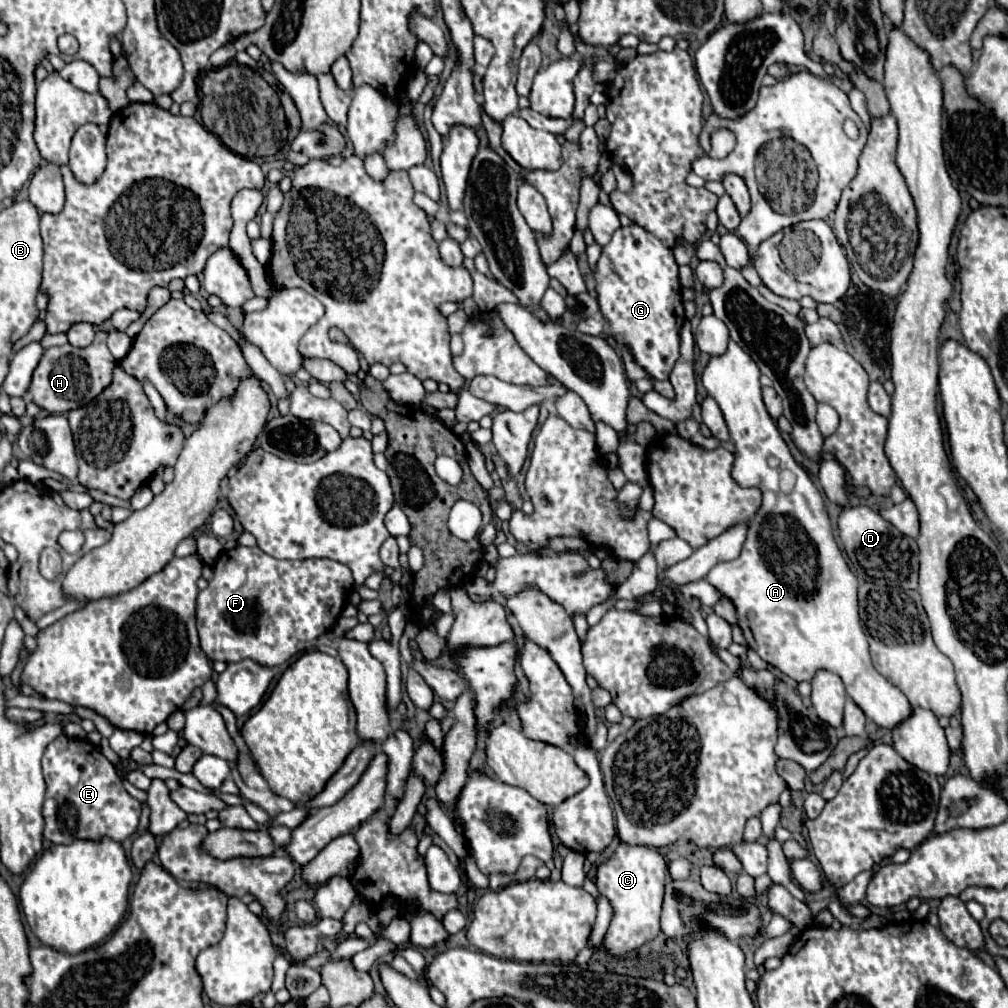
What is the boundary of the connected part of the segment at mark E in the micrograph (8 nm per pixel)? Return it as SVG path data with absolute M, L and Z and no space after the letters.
M59 735L43 753L43 775L47 783L43 805L43 837L47 841L55 845L69 845L77 839L101 841L107 837L123 843L135 833L141 815L141 803L125 791L115 765L107 761L97 745L89 743L87 739Z

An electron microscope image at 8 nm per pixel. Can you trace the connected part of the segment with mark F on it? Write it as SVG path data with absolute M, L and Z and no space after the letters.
M243 545L223 551L213 563L213 579L197 597L201 647L211 661L251 659L265 667L279 667L295 653L309 651L315 639L335 625L349 587L353 587L351 569L333 559L281 561L259 547Z

